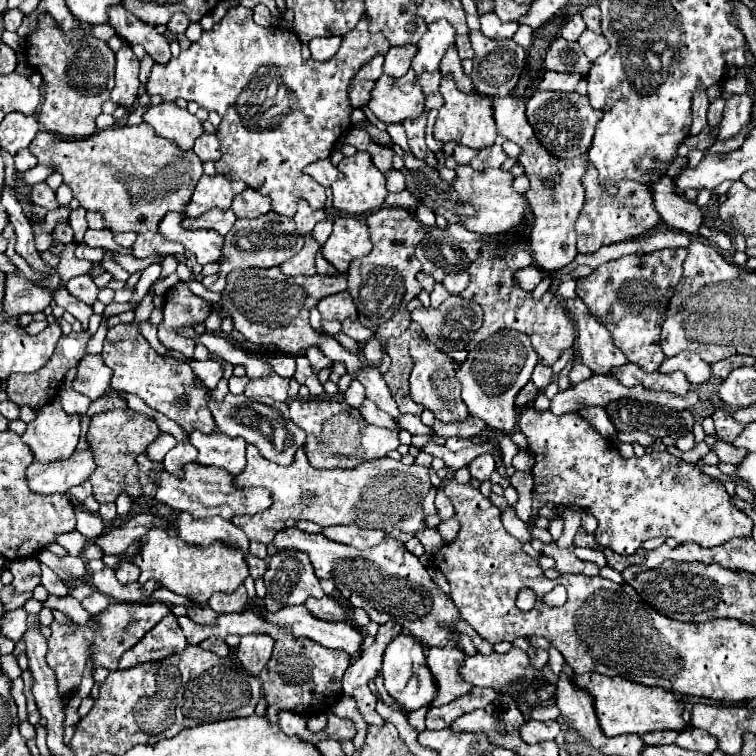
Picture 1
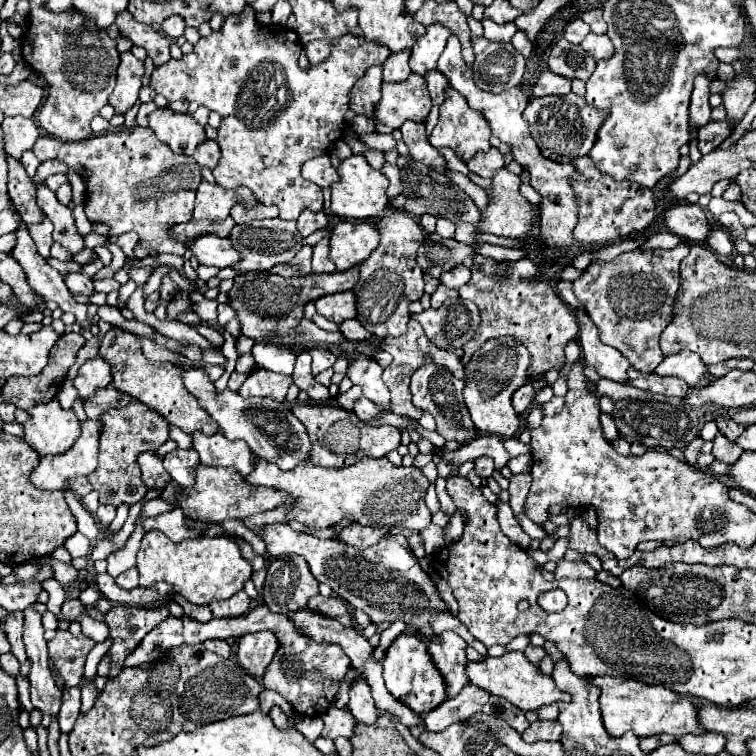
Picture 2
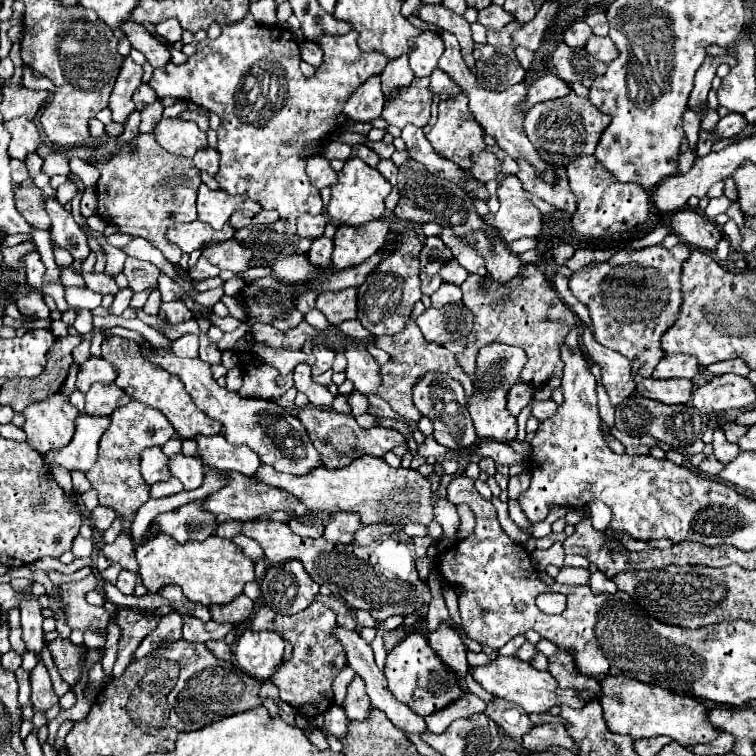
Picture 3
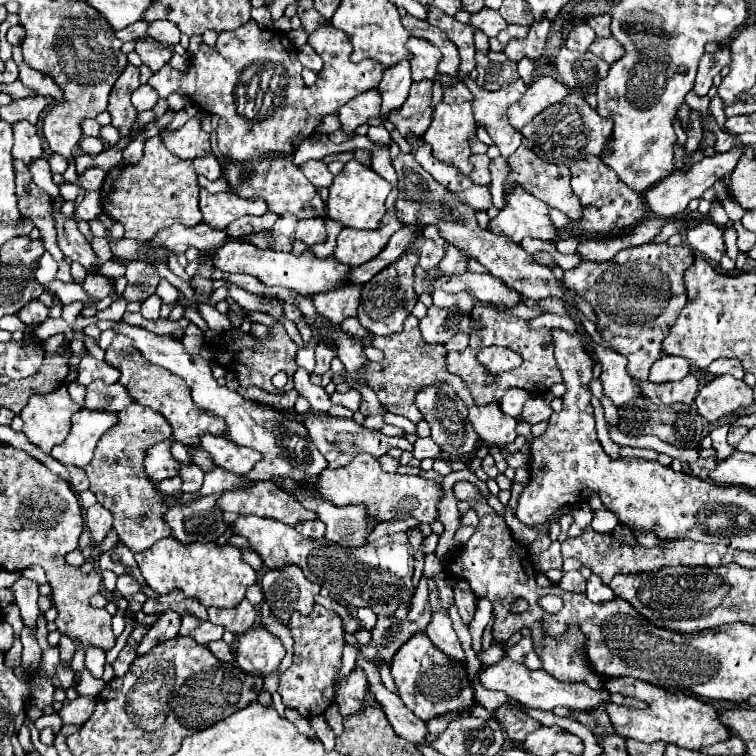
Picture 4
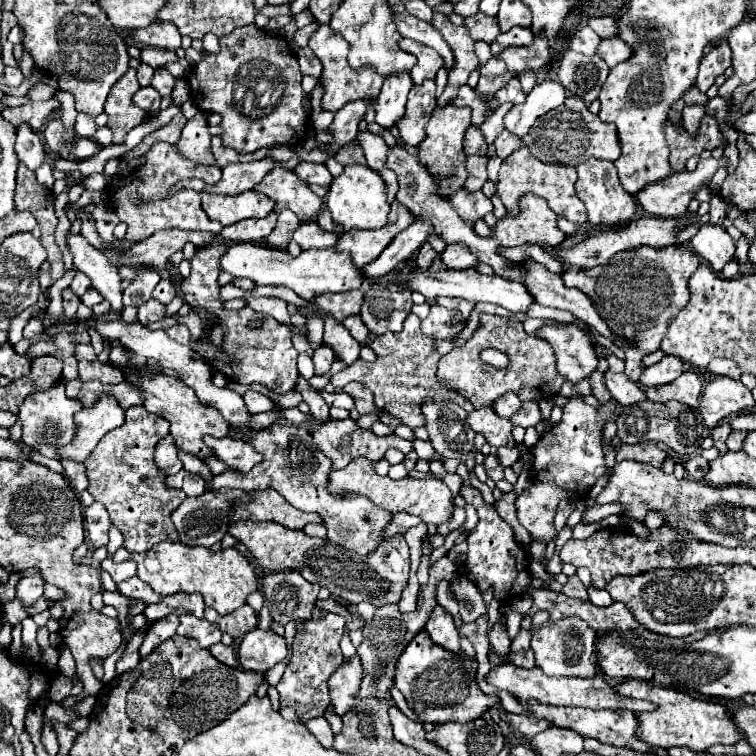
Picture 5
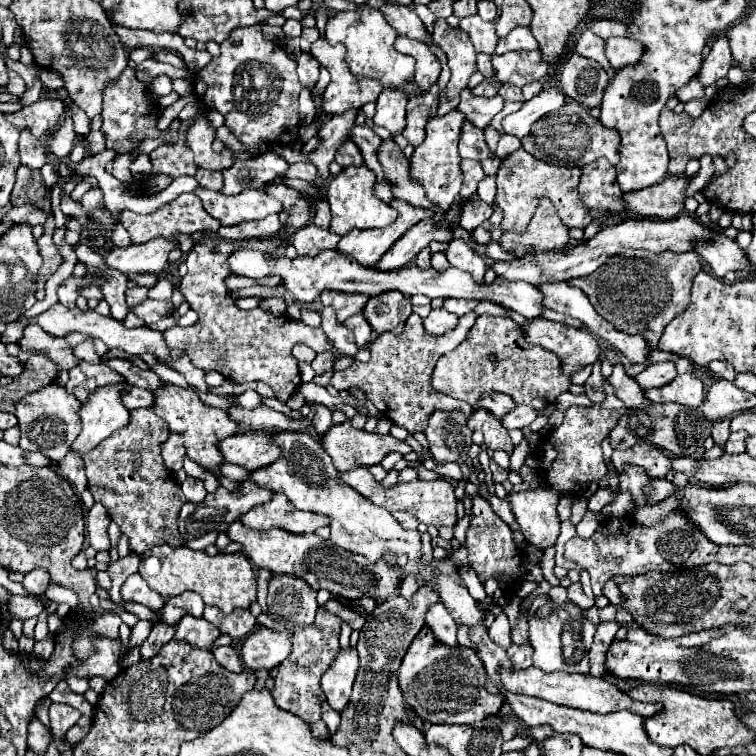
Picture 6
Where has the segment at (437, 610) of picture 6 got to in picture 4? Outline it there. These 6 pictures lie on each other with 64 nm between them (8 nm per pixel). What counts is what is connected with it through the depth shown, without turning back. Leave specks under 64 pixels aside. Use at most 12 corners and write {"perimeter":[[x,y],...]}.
{"perimeter":[[436,612],[426,628],[436,648],[466,664],[448,612]]}

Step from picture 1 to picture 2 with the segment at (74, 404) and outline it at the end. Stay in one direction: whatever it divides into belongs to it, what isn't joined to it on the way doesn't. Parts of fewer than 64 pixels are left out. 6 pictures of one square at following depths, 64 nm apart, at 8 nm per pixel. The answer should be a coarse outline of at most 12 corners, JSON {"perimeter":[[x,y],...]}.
{"perimeter":[[64,382],[58,392],[58,402],[72,408],[78,400],[78,392],[72,382]]}

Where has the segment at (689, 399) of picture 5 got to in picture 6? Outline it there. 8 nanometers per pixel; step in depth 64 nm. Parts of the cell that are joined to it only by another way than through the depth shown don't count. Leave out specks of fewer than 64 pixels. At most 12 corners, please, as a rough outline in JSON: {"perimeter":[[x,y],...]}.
{"perimeter":[[676,376],[664,388],[644,390],[652,402],[698,408],[698,376]]}

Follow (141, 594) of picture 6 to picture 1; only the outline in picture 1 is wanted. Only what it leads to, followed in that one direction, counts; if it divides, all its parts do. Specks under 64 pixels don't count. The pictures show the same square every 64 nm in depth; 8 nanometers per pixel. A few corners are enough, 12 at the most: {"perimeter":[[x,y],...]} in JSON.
{"perimeter":[[122,560],[116,566],[120,582],[138,580],[138,568]]}

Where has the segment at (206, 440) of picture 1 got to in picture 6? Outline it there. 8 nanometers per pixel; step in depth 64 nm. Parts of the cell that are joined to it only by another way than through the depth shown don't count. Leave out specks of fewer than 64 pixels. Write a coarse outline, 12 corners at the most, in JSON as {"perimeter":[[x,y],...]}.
{"perimeter":[[266,432],[218,442],[226,462],[248,472],[268,466],[280,448]]}

